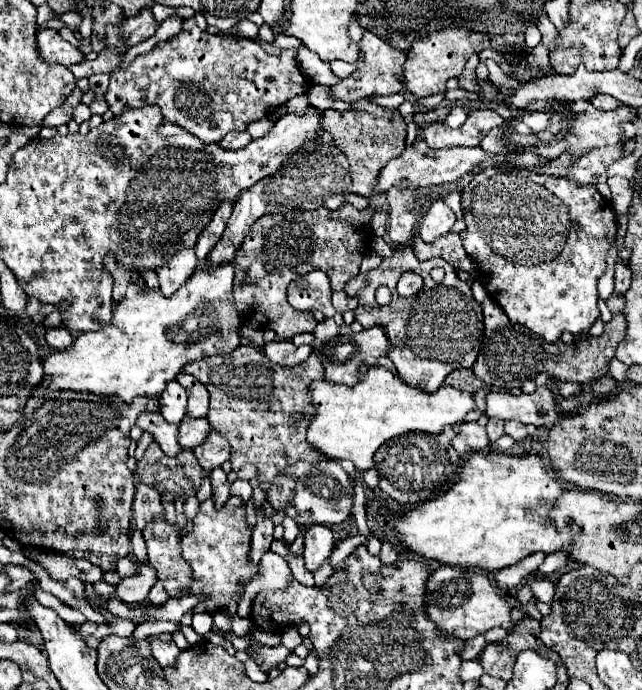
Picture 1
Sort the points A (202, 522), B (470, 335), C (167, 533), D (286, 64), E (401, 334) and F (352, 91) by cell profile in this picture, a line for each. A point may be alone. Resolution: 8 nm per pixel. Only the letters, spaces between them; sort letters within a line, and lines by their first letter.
A
B E
C
D
F

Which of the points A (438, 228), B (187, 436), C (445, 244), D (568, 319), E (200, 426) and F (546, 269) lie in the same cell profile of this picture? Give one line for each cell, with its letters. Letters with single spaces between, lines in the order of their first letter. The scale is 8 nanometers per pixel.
A
B E
C
D F

